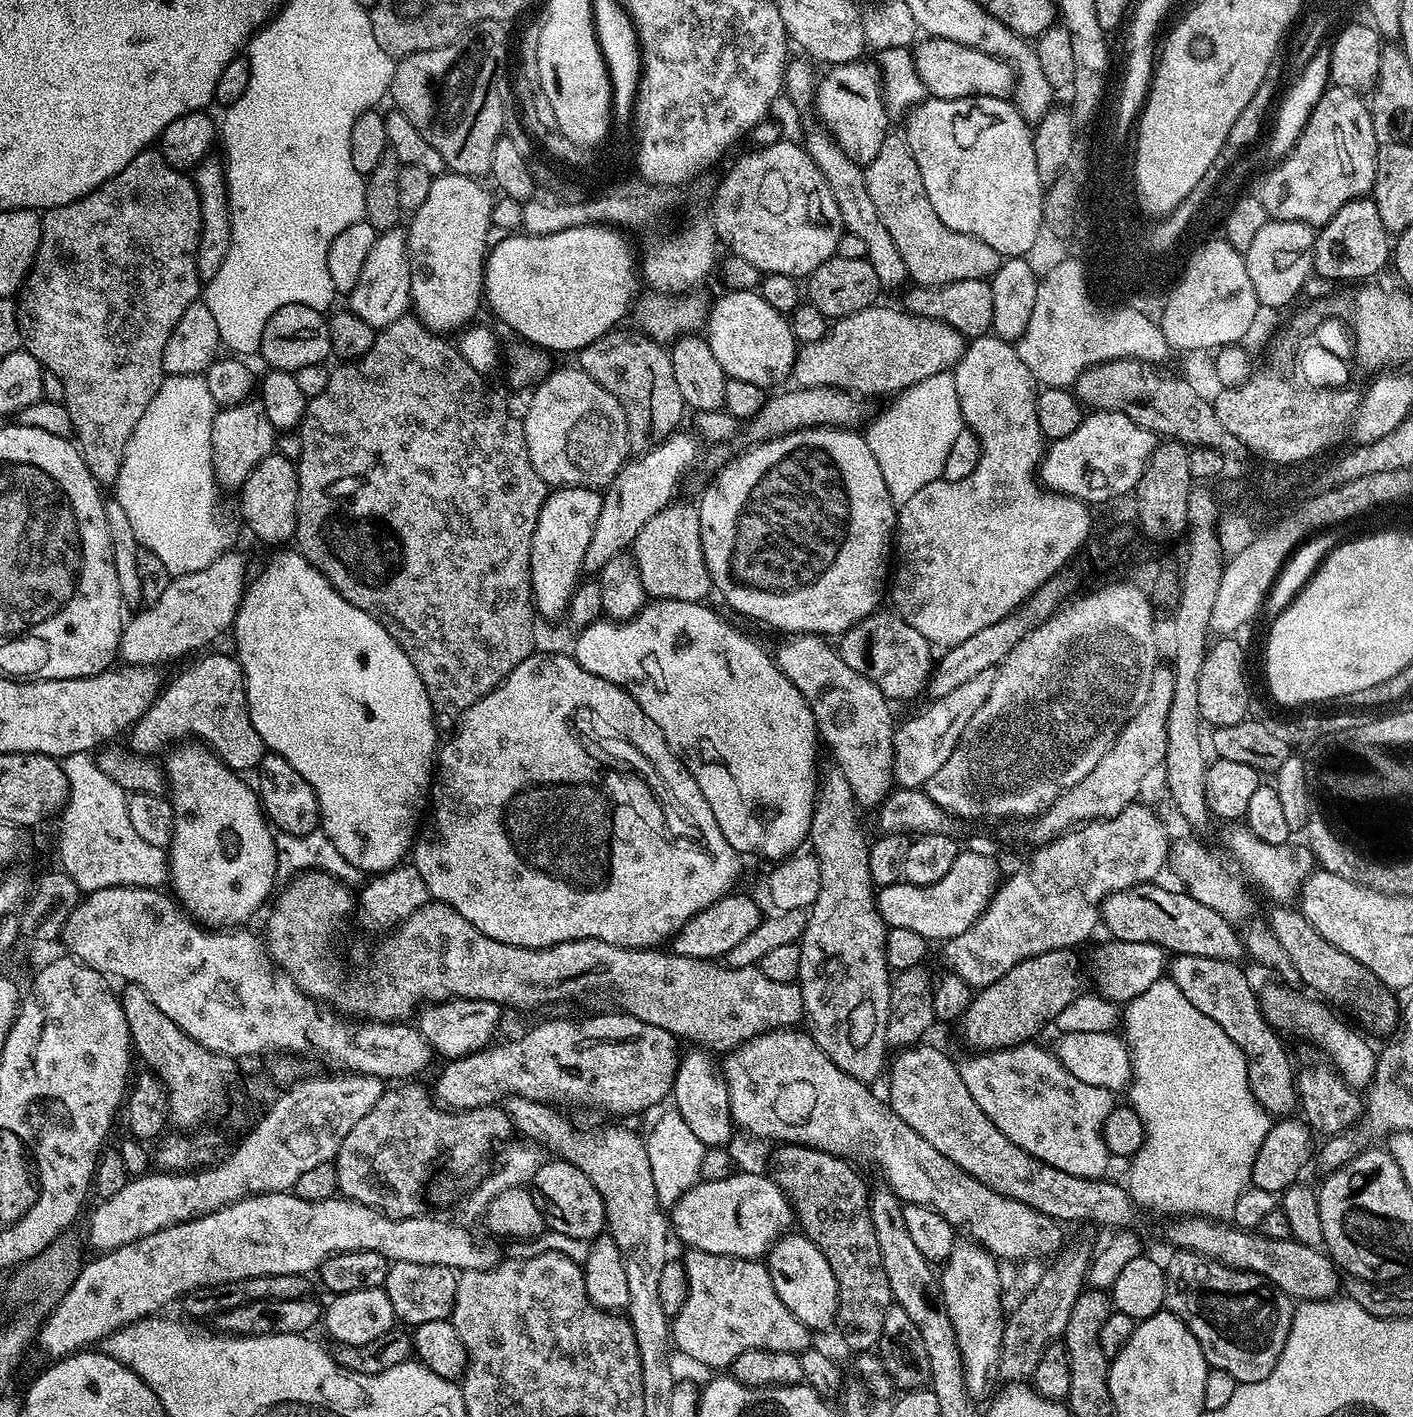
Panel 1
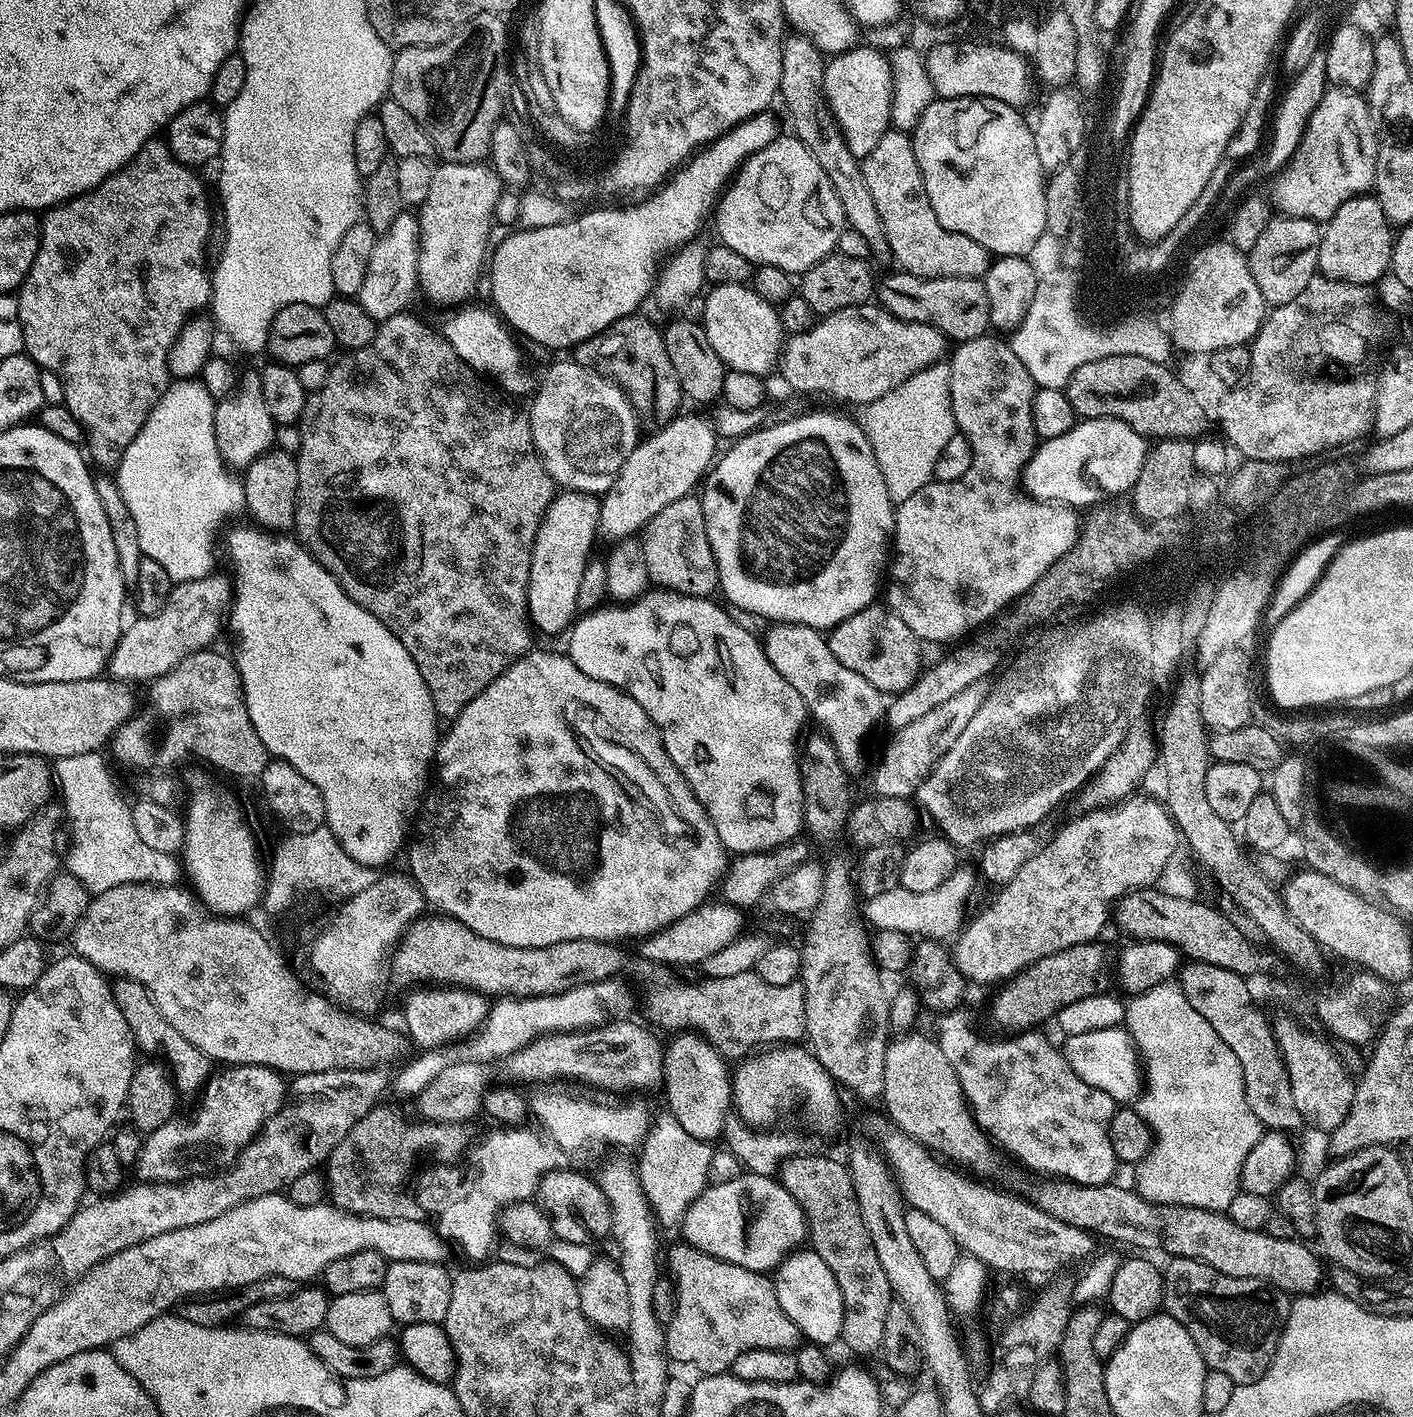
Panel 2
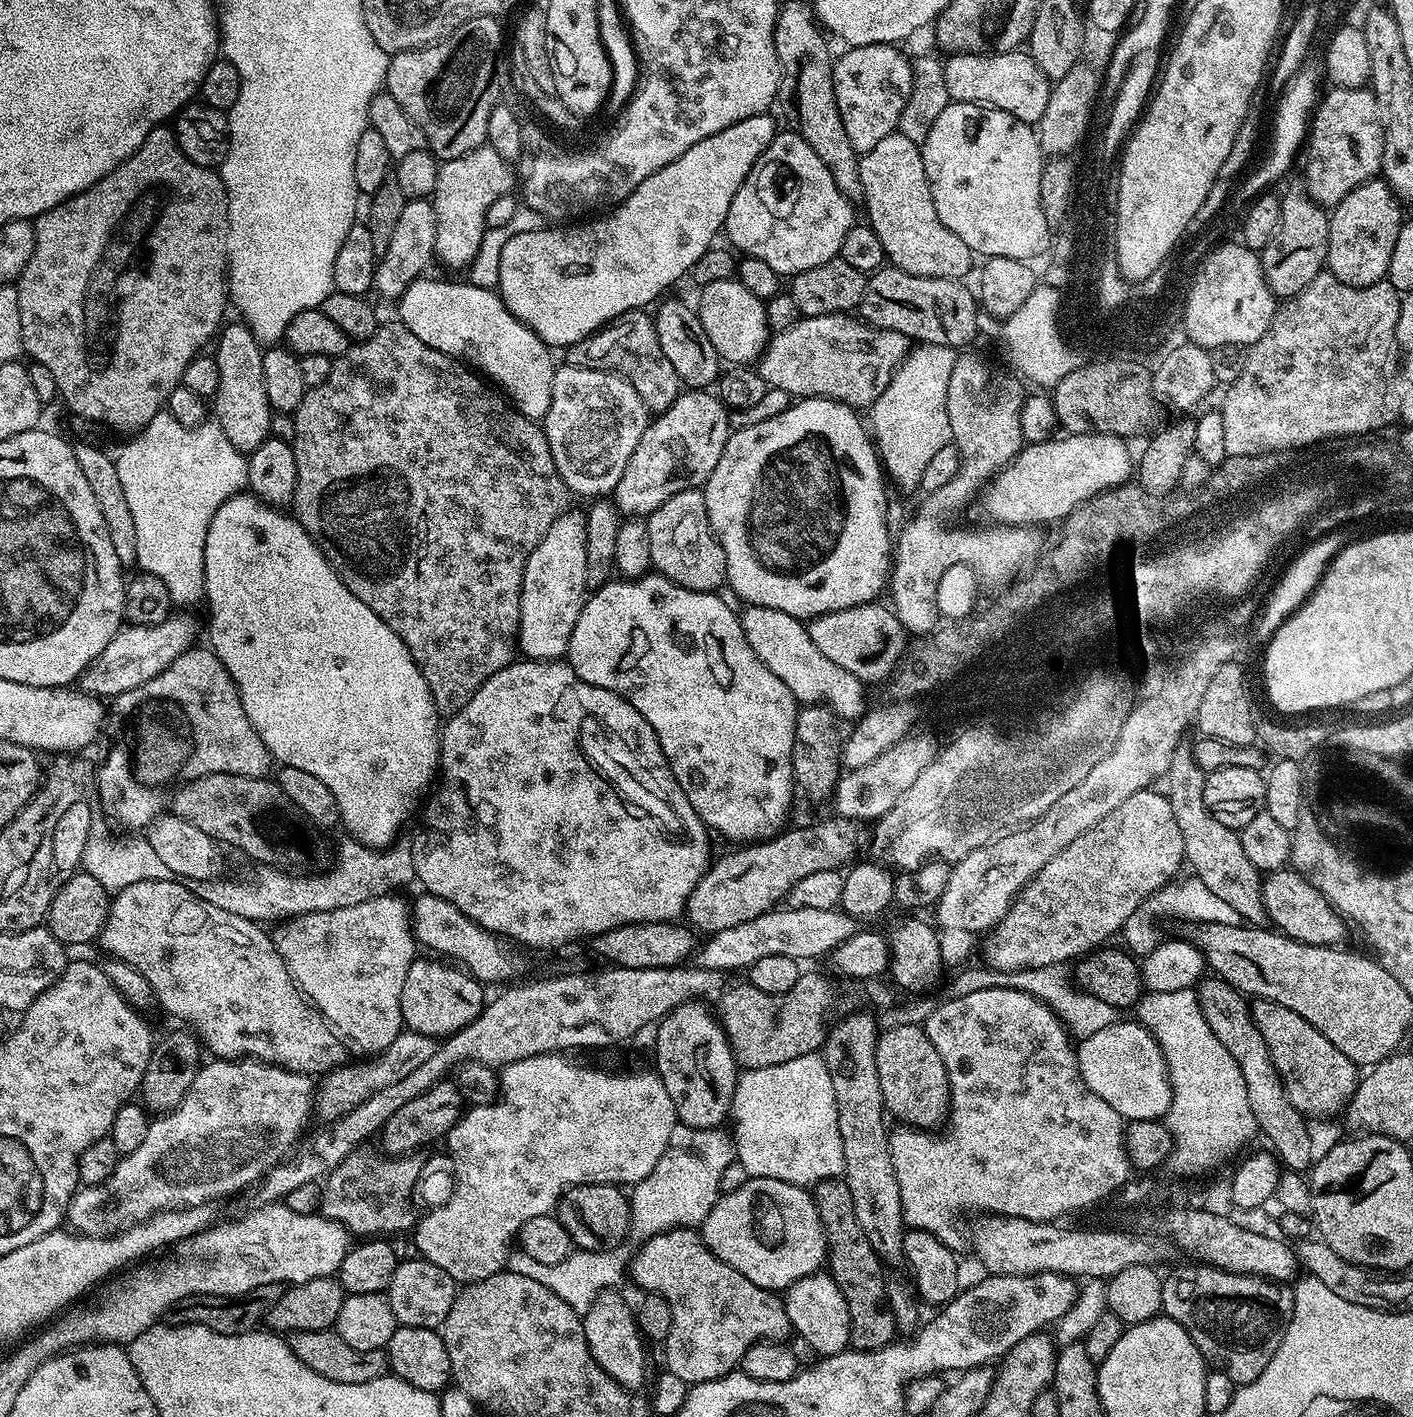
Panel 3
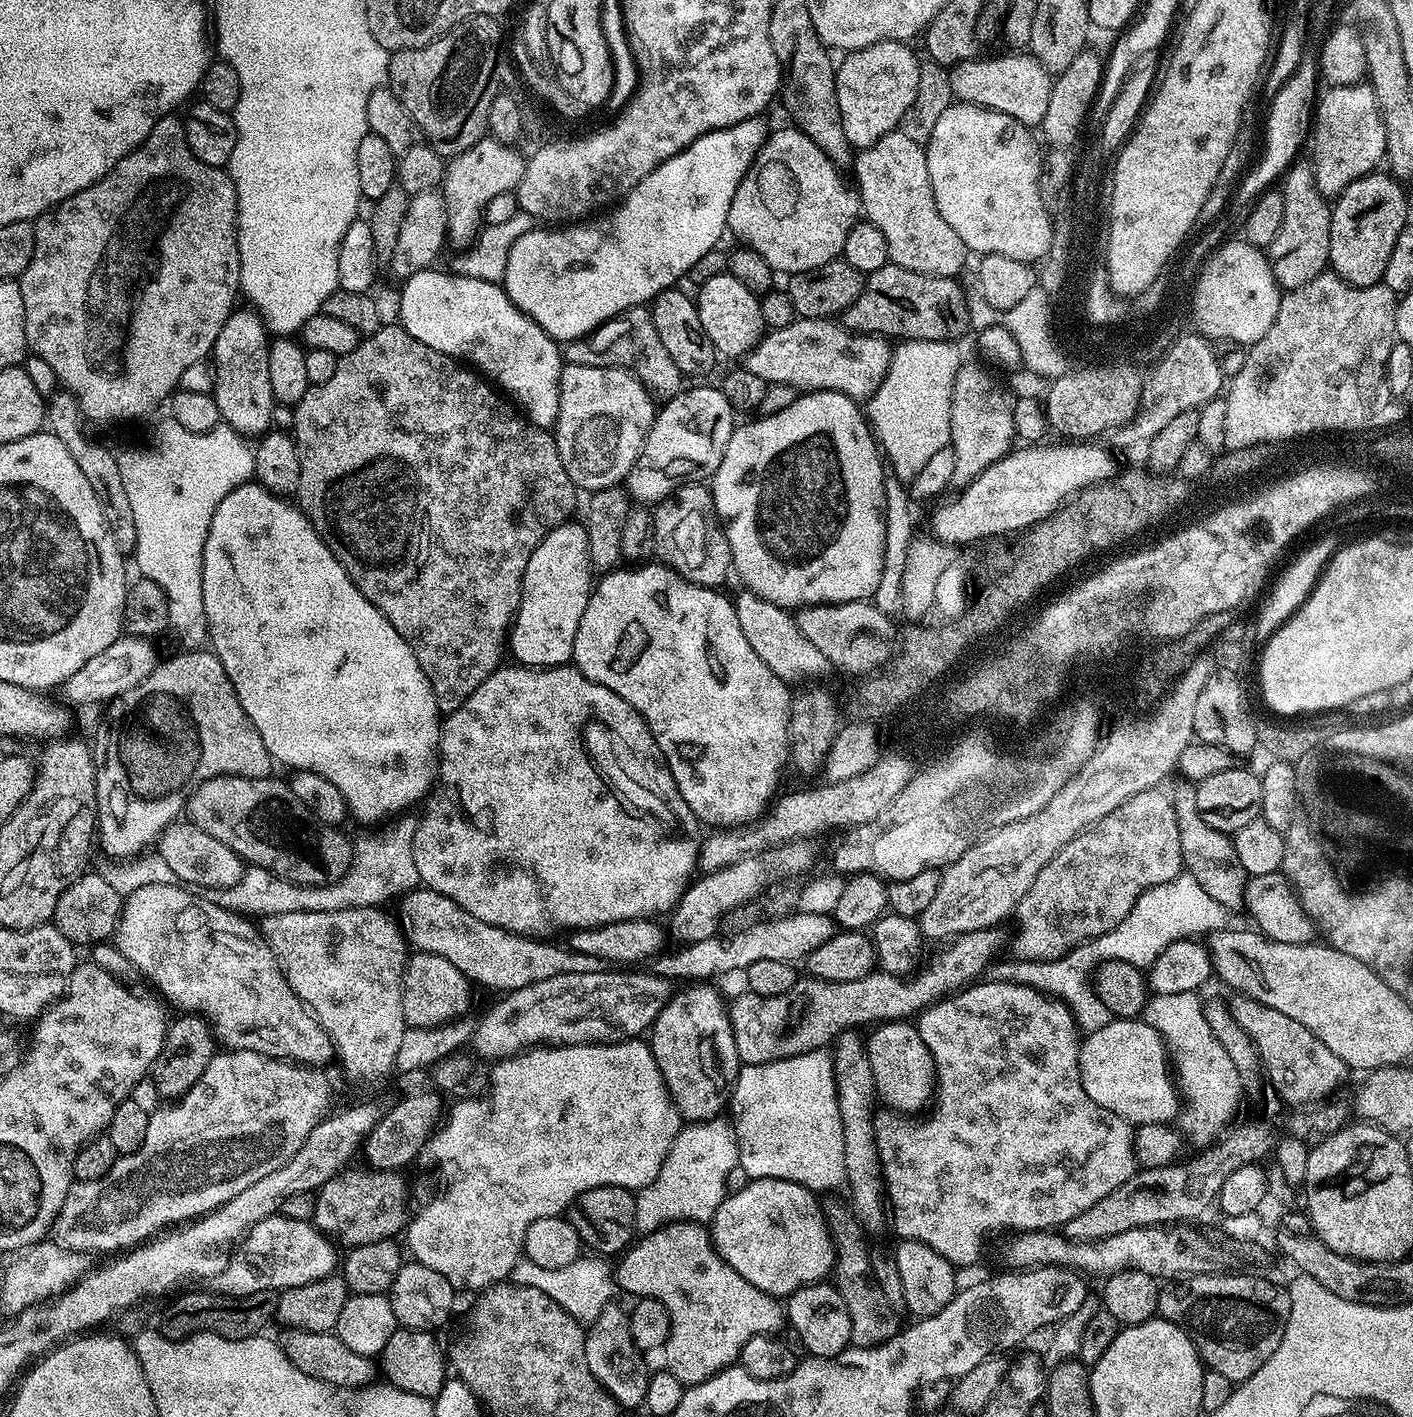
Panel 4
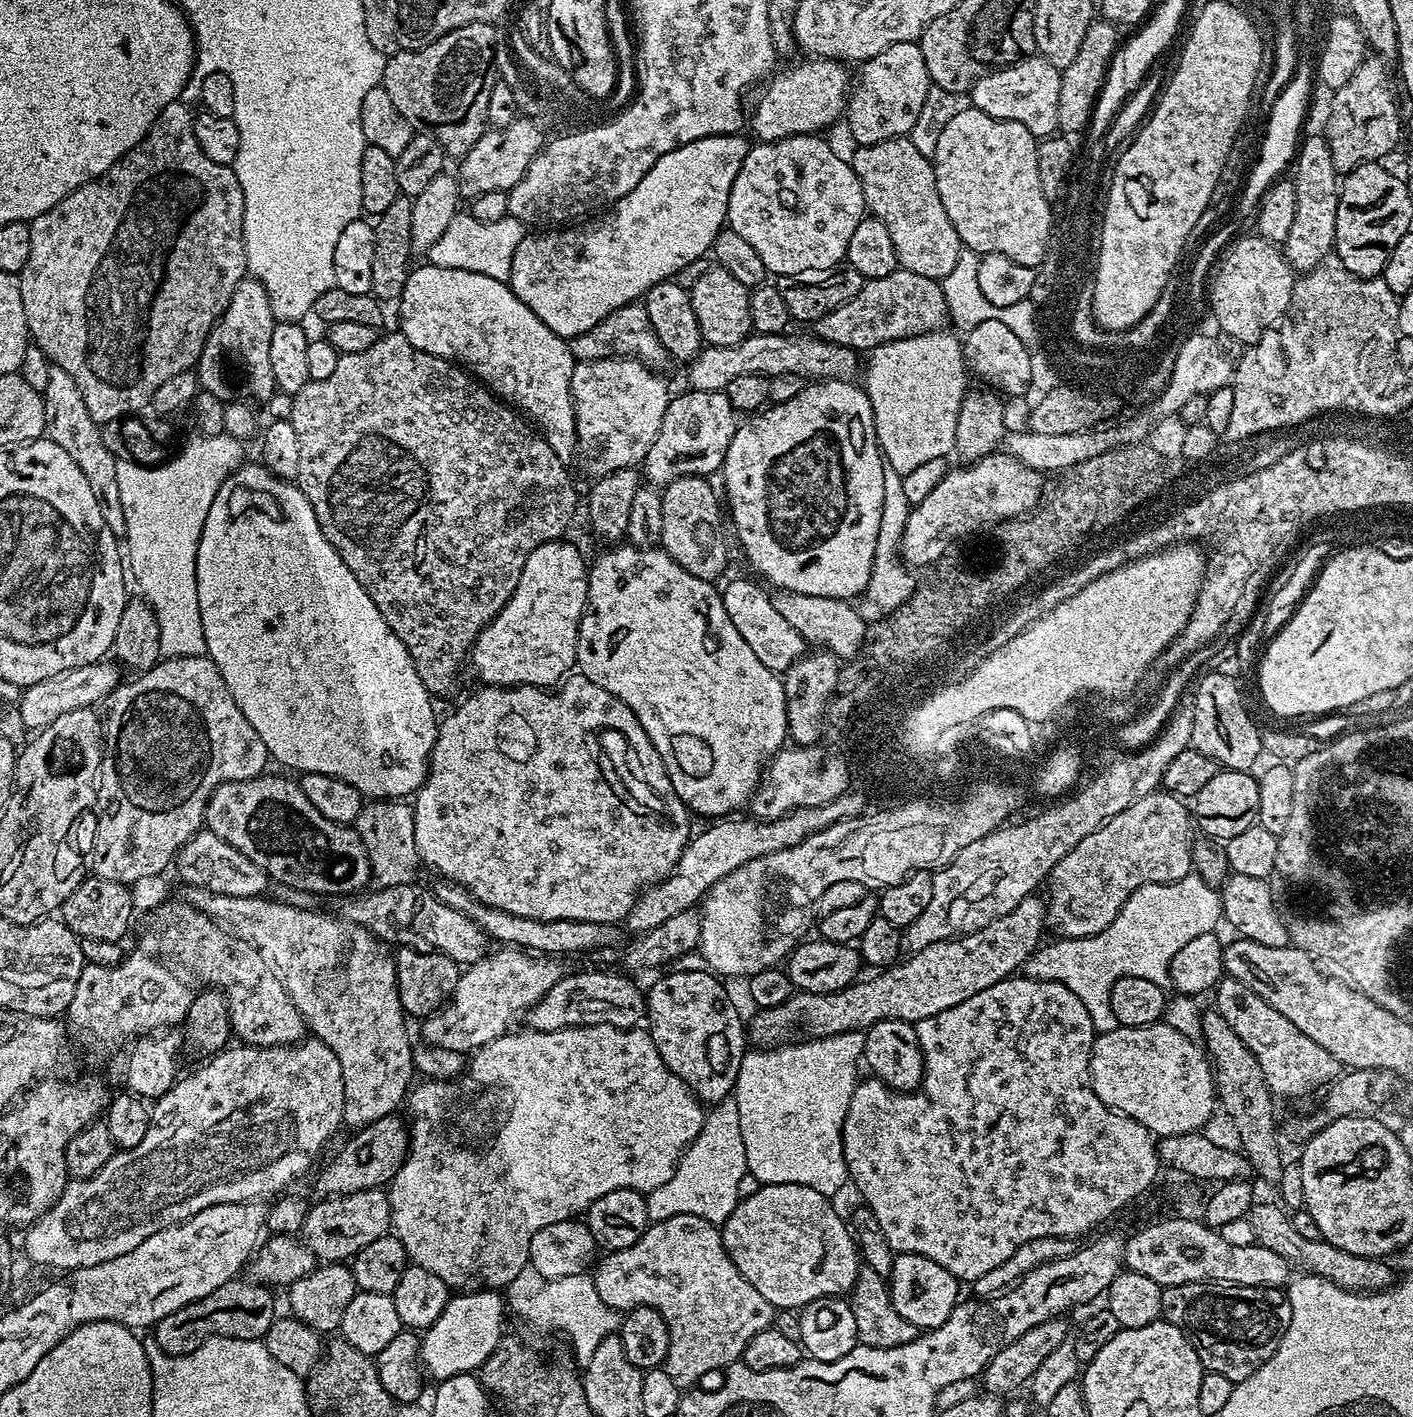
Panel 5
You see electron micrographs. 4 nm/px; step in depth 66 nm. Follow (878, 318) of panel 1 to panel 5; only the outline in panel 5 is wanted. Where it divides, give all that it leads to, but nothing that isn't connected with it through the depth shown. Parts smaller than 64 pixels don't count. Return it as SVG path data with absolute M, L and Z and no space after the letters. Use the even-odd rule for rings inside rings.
M750 334L733 347L703 347L687 368L687 384L693 391L725 391L734 378L744 374L774 377L778 374L798 374L805 378L823 378L825 380L852 380L856 372L857 349L838 346L820 339L815 334L809 336L788 336L778 334Z

